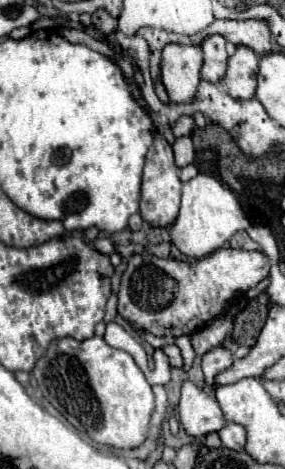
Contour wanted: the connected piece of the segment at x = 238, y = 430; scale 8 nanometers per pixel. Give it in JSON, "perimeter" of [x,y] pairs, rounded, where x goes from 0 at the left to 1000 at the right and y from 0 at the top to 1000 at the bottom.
{"perimeter":[[[796,900],[796,904],[768,917],[768,930],[775,930],[775,942],[782,942],[789,955],[825,959],[825,964],[853,964],[853,955],[860,955],[860,938],[867,938],[867,921],[860,921],[860,913],[846,913],[839,904]]]}

